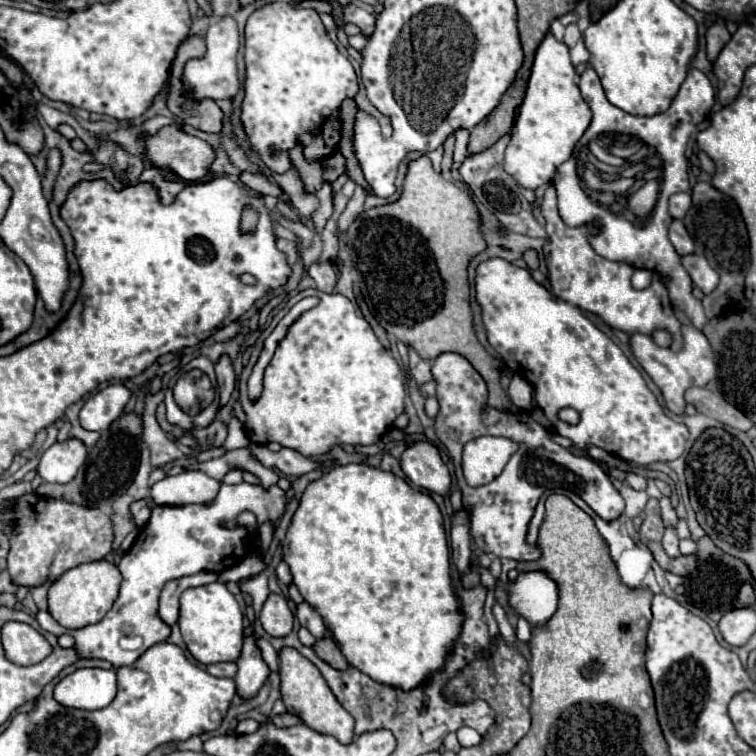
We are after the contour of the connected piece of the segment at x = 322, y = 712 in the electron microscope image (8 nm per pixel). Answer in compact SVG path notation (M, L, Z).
M282 647L282 651L278 653L278 661L280 661L280 679L282 679L280 691L288 713L296 713L310 729L318 733L332 735L344 745L350 743L354 739L354 717L336 701L332 689L328 687L316 665L312 665L312 661L308 661L294 647Z

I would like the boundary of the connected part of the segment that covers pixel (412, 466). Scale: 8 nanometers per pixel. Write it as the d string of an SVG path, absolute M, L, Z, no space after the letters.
M428 441L412 443L400 457L402 471L406 477L428 491L434 493L448 493L450 489L450 471L444 465L438 449Z

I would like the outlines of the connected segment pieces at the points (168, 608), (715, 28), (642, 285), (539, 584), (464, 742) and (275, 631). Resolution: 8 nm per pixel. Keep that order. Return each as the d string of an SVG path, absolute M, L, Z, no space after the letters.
M204 571L204 573L190 575L190 577L180 577L180 579L168 581L160 593L160 609L158 609L160 619L166 621L168 625L174 625L178 621L178 615L180 615L180 595L190 587L208 585L208 583L214 583L216 579L218 579L216 573Z
M718 17L718 21L706 31L706 47L708 47L708 59L710 61L714 61L718 57L720 49L728 43L728 39L730 39L730 33L724 25L724 19Z
M636 269L634 277L632 277L632 287L634 289L646 289L652 283L654 275L648 269Z
M526 571L520 573L514 581L508 581L508 605L514 609L516 617L524 617L532 629L544 627L552 619L558 609L558 593L558 583L544 571Z
M460 727L460 729L456 731L456 735L458 735L458 741L460 741L462 747L474 747L474 745L478 745L478 743L482 741L482 735L476 733L476 731L470 729L470 727Z
M276 593L268 595L260 613L260 623L266 629L266 633L274 637L284 637L292 631L294 617L284 595L276 595Z

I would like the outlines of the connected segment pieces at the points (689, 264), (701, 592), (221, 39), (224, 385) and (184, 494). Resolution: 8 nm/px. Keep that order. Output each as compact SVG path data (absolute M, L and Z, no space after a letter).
M690 253L688 257L682 257L682 265L692 277L694 285L698 285L706 295L718 287L718 273L708 265L704 255Z
M708 535L698 539L698 569L692 571L686 577L686 583L684 583L686 597L694 607L698 607L702 611L722 611L722 613L738 609L740 607L738 587L744 581L750 581L754 585L750 569L744 565L744 561L740 561L740 559L724 553L722 549L718 549Z
M224 15L212 21L206 31L206 55L202 59L192 59L184 69L184 83L196 95L196 99L232 99L238 91L238 71L236 71L236 53L238 53L238 25L234 17Z
M222 355L216 363L216 379L218 379L218 393L220 393L220 405L226 405L234 385L236 385L236 375L234 375L234 367L228 355Z
M184 471L180 475L168 475L152 485L152 499L156 505L188 505L211 503L221 482L208 477L202 471Z

